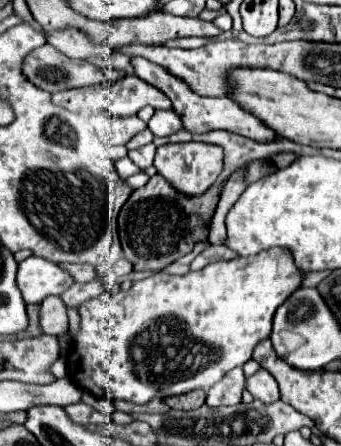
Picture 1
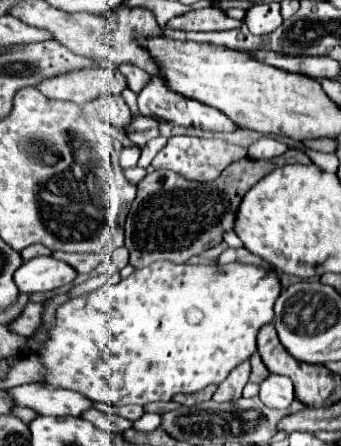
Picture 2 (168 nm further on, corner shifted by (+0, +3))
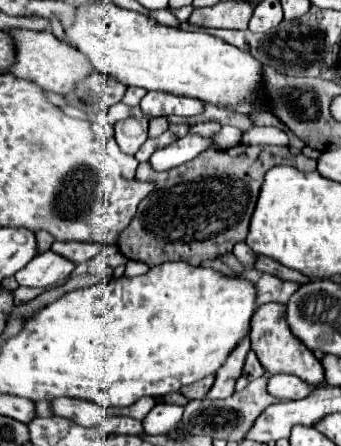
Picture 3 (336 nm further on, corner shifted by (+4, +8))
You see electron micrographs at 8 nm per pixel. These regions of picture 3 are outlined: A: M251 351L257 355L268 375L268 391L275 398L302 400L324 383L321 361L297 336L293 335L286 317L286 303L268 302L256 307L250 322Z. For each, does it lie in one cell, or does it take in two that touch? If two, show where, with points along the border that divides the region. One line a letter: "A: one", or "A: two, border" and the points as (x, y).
A: two, border (268, 375), (287, 372), (318, 386)

